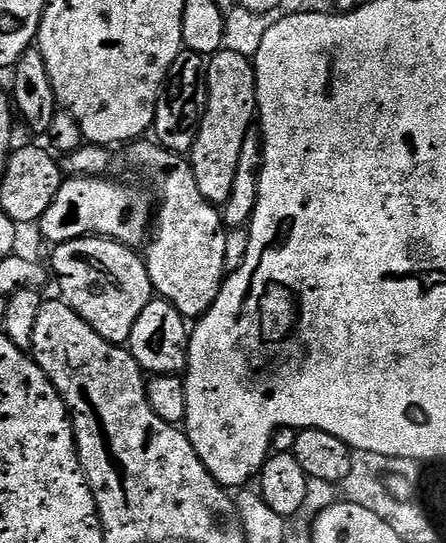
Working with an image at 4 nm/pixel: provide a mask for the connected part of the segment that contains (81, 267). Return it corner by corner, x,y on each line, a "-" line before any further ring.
96,235
53,245
51,251
51,273
57,276
60,300
72,307
100,337
112,345
124,346
131,327
135,327
135,319
139,319
143,307
155,297
144,256
122,241

